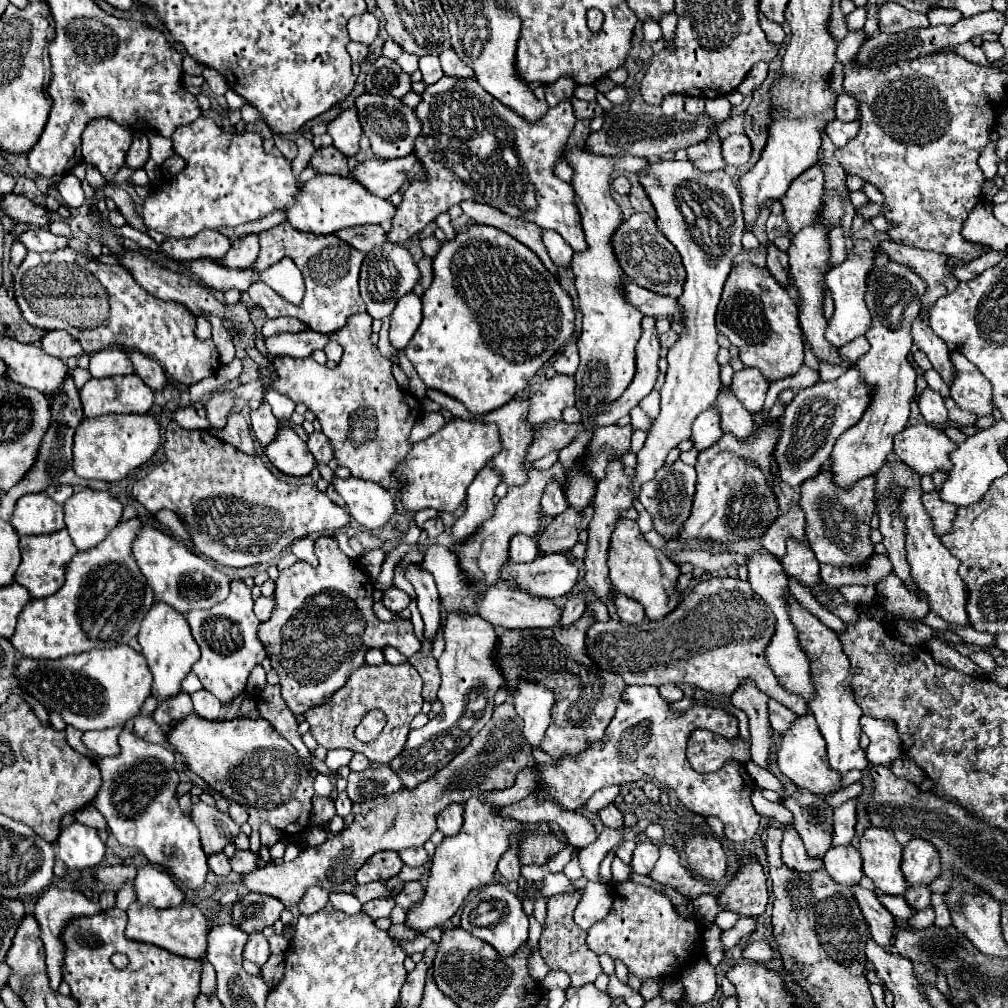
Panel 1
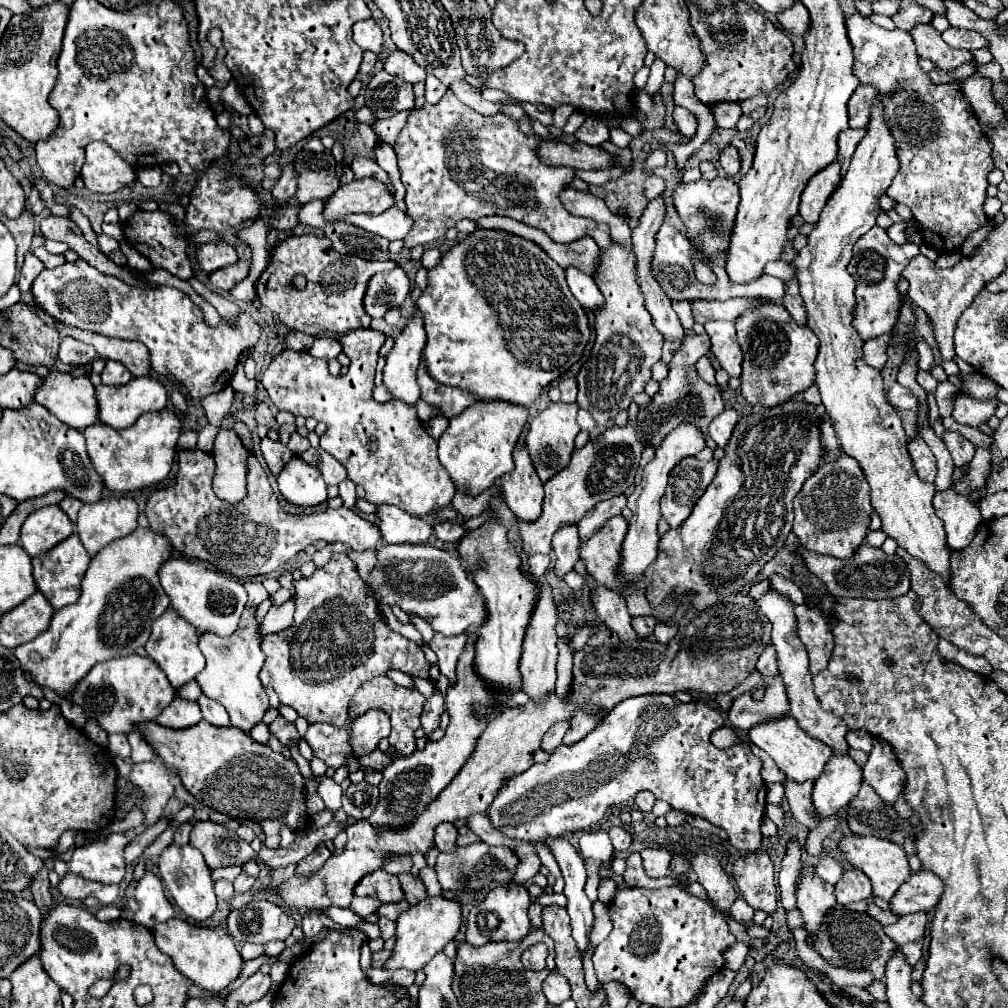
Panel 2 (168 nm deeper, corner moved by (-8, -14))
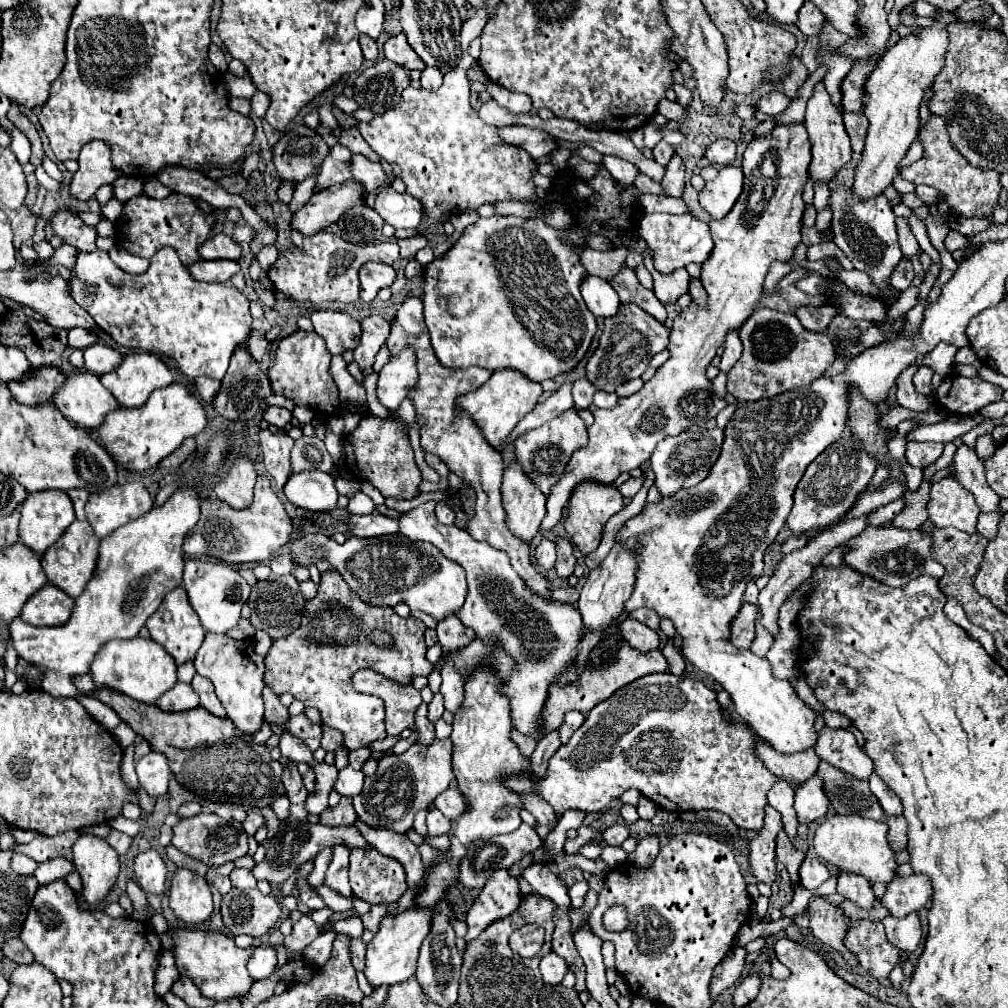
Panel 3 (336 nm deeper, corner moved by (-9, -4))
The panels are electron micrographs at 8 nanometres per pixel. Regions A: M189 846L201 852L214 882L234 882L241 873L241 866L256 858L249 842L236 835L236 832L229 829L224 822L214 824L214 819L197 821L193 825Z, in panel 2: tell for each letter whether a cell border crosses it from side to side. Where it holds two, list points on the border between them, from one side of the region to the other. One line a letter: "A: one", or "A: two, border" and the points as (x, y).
A: two, border (240, 866), (230, 864), (210, 870)

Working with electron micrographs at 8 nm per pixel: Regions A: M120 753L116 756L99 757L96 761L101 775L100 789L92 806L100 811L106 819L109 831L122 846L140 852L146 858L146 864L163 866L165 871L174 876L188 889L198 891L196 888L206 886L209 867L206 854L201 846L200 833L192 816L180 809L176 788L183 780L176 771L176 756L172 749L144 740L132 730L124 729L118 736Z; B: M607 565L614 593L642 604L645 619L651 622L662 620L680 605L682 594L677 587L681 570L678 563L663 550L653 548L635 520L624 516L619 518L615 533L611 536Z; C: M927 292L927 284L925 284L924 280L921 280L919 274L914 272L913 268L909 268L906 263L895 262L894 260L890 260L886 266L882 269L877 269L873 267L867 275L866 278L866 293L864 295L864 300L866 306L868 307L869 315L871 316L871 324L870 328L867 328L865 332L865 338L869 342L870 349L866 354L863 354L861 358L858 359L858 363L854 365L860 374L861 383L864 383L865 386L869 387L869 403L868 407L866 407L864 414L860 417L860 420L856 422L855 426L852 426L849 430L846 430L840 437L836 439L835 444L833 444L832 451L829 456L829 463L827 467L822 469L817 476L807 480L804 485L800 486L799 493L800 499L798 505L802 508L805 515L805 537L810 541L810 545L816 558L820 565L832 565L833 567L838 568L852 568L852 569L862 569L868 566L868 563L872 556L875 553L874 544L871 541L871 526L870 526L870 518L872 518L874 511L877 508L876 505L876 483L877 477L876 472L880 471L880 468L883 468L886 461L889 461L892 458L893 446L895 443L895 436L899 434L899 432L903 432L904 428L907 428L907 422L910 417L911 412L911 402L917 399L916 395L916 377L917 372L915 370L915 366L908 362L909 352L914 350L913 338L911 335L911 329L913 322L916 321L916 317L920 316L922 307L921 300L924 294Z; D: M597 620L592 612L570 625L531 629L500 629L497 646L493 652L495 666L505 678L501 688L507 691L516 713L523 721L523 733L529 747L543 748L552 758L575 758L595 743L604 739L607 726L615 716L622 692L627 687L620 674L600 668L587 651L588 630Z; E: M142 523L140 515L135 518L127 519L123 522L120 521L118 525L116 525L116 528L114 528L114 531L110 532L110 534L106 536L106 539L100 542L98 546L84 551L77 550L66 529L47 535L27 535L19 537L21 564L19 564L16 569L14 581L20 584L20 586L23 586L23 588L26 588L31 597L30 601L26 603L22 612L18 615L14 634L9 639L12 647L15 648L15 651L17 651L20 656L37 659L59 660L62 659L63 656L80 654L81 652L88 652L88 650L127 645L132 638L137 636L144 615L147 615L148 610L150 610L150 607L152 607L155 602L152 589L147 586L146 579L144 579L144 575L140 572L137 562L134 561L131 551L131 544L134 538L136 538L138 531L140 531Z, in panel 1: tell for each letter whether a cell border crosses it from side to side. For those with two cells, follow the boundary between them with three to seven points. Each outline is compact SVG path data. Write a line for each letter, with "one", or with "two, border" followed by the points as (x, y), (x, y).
A: one
B: one
C: two, border (827, 467), (831, 474), (831, 483), (839, 490), (848, 490), (863, 477), (875, 475)
D: two, border (511, 698), (522, 680), (540, 683), (553, 696), (550, 723), (546, 728), (542, 747)
E: two, border (79, 551), (65, 567), (64, 580), (61, 586), (49, 595), (33, 597), (31, 599)

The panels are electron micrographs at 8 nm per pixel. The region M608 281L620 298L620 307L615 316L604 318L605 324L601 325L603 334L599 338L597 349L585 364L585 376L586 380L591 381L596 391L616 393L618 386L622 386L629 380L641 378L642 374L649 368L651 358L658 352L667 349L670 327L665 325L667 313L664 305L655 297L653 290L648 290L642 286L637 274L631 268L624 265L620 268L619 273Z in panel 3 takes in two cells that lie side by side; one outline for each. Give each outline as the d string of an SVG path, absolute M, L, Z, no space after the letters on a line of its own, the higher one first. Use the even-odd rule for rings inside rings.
M624 265L619 273L608 281L613 290L617 292L620 303L636 304L659 322L665 323L667 313L664 305L655 297L653 290L642 286L637 274L631 268Z
M620 303L617 314L604 319L605 324L601 325L603 334L597 349L585 364L585 376L596 391L616 393L618 386L641 378L649 368L651 358L667 349L670 327L632 303Z

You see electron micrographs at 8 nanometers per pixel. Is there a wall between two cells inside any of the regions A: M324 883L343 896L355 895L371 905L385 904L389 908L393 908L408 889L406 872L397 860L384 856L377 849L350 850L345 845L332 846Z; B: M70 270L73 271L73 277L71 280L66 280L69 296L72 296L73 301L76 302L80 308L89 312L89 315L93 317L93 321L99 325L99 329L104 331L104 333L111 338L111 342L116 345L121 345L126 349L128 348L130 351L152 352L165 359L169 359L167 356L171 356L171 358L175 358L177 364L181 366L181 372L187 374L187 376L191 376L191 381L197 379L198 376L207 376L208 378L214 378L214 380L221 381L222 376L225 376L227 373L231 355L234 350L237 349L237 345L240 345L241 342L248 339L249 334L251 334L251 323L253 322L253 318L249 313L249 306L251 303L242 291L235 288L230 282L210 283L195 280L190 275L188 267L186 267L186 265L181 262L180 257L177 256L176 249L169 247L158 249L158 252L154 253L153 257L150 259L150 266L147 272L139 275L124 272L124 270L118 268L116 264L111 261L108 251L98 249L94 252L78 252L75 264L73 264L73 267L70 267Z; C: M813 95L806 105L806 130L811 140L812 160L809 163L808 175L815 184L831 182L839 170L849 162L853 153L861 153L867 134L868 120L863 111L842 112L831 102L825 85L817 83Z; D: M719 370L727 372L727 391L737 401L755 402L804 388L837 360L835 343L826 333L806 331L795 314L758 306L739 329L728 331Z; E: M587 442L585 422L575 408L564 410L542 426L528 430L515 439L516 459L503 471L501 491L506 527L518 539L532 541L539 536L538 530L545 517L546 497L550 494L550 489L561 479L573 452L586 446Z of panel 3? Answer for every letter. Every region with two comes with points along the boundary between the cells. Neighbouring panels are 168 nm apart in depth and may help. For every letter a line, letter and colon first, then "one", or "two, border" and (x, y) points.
A: two, border (350, 850), (347, 877), (352, 894)
B: one
C: two, border (843, 112), (843, 125), (851, 149), (854, 152)
D: two, border (738, 329), (737, 333), (742, 344), (742, 351), (727, 373)
E: two, border (517, 458), (521, 470), (540, 489), (545, 497)

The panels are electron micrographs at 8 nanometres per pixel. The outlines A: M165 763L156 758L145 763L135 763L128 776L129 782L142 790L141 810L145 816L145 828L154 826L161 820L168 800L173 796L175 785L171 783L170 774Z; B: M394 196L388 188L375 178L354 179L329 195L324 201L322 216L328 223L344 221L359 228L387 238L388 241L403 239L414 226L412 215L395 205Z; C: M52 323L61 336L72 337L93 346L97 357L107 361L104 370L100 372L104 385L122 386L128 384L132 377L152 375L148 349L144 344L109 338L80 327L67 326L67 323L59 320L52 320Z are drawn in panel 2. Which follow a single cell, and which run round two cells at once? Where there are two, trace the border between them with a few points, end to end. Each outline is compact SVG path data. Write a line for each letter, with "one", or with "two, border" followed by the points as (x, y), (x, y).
A: one
B: two, border (394, 205), (377, 214), (354, 213), (347, 215), (342, 220)
C: two, border (107, 361), (109, 359), (119, 361), (132, 376)

